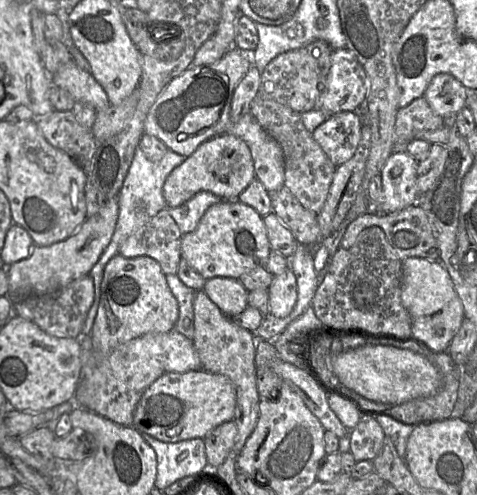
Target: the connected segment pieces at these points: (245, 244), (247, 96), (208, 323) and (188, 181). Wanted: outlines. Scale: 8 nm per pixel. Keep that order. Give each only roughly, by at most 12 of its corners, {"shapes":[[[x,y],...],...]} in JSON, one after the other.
{"shapes":[[[239,201],[210,206],[182,235],[206,280],[239,279],[271,251],[262,217]],[[251,66],[234,89],[230,119],[250,112],[261,73]],[[203,290],[193,298],[202,370],[236,389],[241,452],[259,417],[255,338]],[[222,134],[163,185],[169,208],[200,191],[235,199],[255,179],[251,151]]]}

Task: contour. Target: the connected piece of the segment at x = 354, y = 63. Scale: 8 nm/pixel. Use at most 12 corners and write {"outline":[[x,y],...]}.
{"outline":[[347,48],[332,52],[315,105],[327,117],[366,104],[368,78]]}

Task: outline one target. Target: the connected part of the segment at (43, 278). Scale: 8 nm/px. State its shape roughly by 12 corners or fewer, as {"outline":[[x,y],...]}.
{"outline":[[118,197],[67,239],[7,266],[8,297],[88,275],[112,239]]}

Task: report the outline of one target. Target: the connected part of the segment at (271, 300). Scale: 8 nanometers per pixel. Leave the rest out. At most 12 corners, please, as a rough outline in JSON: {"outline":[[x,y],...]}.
{"outline":[[291,269],[268,287],[268,311],[276,318],[290,314],[297,300]]}

